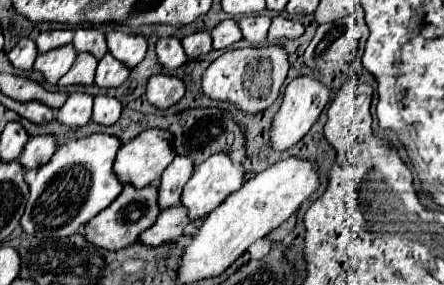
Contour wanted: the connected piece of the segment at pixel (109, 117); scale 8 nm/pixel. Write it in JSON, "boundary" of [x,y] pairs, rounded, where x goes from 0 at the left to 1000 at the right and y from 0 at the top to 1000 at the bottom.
{"boundary":[[[223,333],[209,354],[209,425],[223,439],[255,439],[273,404],[273,361],[259,340]]]}

